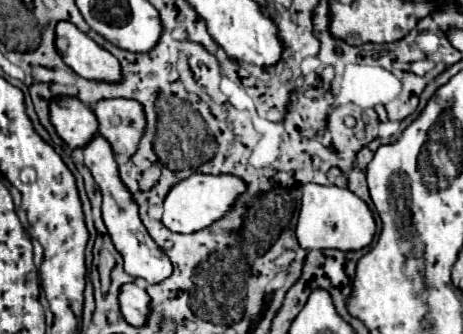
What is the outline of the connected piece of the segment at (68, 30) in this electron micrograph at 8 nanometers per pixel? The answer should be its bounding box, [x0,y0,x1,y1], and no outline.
[55,22,119,80]

